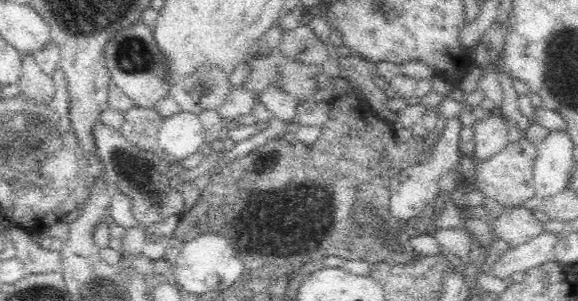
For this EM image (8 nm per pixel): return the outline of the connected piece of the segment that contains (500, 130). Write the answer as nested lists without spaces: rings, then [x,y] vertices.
[[[496,111],[489,114],[485,121],[477,121],[475,125],[475,155],[477,162],[489,161],[495,155],[503,153],[508,141],[508,128],[506,121]]]

